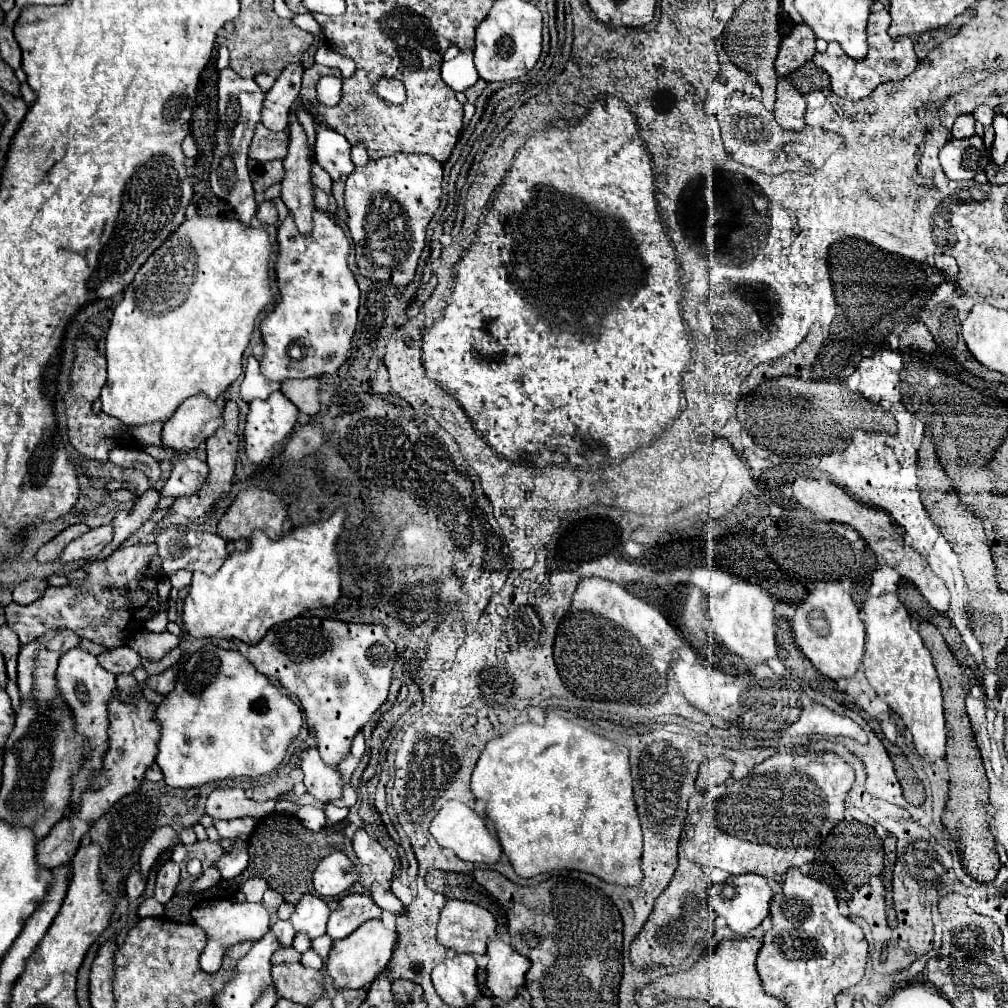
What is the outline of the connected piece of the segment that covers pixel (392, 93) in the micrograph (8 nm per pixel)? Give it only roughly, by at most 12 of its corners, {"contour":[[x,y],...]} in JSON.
{"contour":[[379,78],[375,94],[391,104],[403,104],[403,82]]}

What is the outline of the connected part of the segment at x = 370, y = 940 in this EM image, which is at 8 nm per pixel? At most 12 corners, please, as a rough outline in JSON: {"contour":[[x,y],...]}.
{"contour":[[367,920],[333,944],[337,988],[367,988],[389,964],[399,934]]}

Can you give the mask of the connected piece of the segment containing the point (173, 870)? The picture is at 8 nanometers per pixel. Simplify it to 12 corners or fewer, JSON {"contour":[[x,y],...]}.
{"contour":[[179,864],[157,874],[155,900],[165,904],[179,884]]}

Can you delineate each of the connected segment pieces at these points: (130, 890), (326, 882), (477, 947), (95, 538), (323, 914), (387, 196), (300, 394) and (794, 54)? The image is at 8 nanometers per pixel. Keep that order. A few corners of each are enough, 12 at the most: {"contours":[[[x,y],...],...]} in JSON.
{"contours":[[[139,866],[127,878],[127,900],[135,902],[145,890]],[[343,852],[325,856],[313,874],[321,896],[337,896],[353,882]],[[447,900],[437,940],[459,954],[485,954],[493,914]],[[111,524],[71,540],[57,562],[89,560],[111,542]],[[305,894],[289,920],[309,940],[325,934],[325,900]],[[397,152],[345,182],[361,276],[405,286],[443,166]],[[285,380],[281,392],[307,416],[319,410],[319,380]],[[797,24],[781,40],[775,70],[789,76],[815,54],[815,34]]]}

